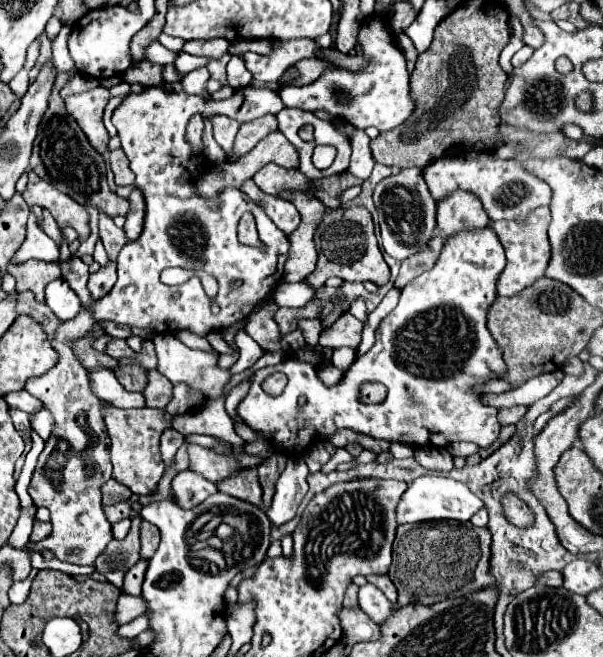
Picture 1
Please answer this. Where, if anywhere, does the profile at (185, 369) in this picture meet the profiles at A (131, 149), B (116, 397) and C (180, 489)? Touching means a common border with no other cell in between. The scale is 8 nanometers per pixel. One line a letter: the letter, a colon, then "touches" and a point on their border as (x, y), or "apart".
A: touches (163, 333)
B: apart
C: apart

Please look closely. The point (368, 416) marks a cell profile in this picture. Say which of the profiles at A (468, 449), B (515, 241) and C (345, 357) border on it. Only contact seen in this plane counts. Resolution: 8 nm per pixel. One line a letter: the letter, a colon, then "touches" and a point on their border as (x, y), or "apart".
A: touches (466, 441)
B: touches (504, 255)
C: touches (350, 364)

